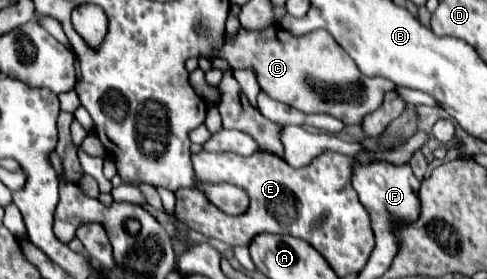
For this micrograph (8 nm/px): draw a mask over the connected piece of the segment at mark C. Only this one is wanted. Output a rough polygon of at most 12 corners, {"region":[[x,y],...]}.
{"region":[[325,29],[215,53],[303,113],[359,125],[395,85],[365,77]]}

